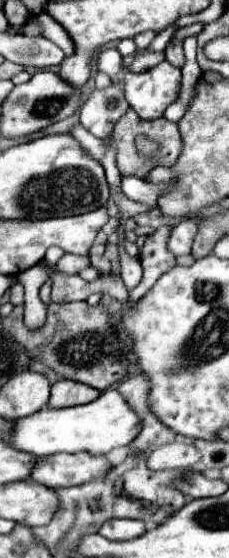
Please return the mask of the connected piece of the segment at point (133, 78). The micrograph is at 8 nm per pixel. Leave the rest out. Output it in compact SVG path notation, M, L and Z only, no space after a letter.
M104 49L104 51L98 53L96 65L102 73L106 73L112 79L112 83L122 87L128 105L138 113L140 119L150 121L150 119L162 117L166 107L172 105L178 99L178 93L180 93L180 87L182 87L182 71L178 67L170 65L168 61L162 61L162 63L158 63L156 67L152 67L148 71L132 73L130 69L124 69L122 55L118 53L118 49Z

